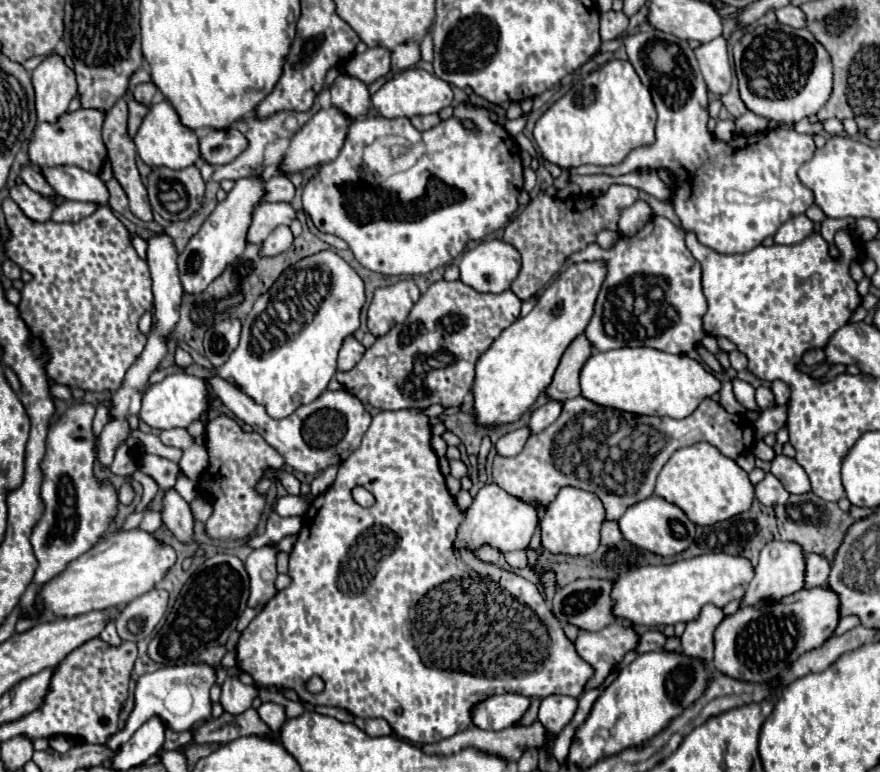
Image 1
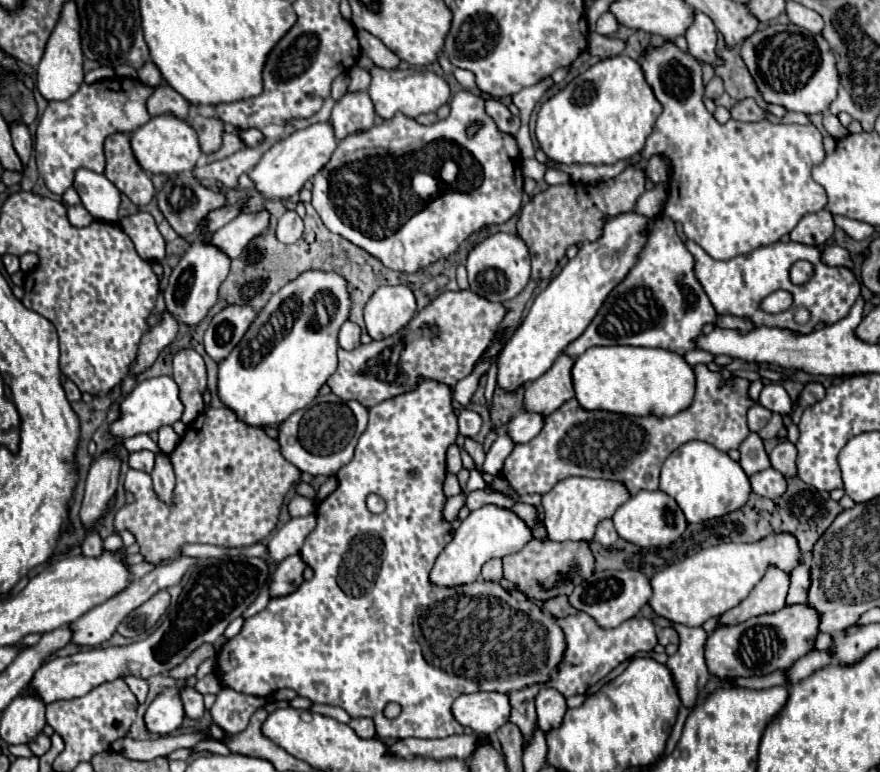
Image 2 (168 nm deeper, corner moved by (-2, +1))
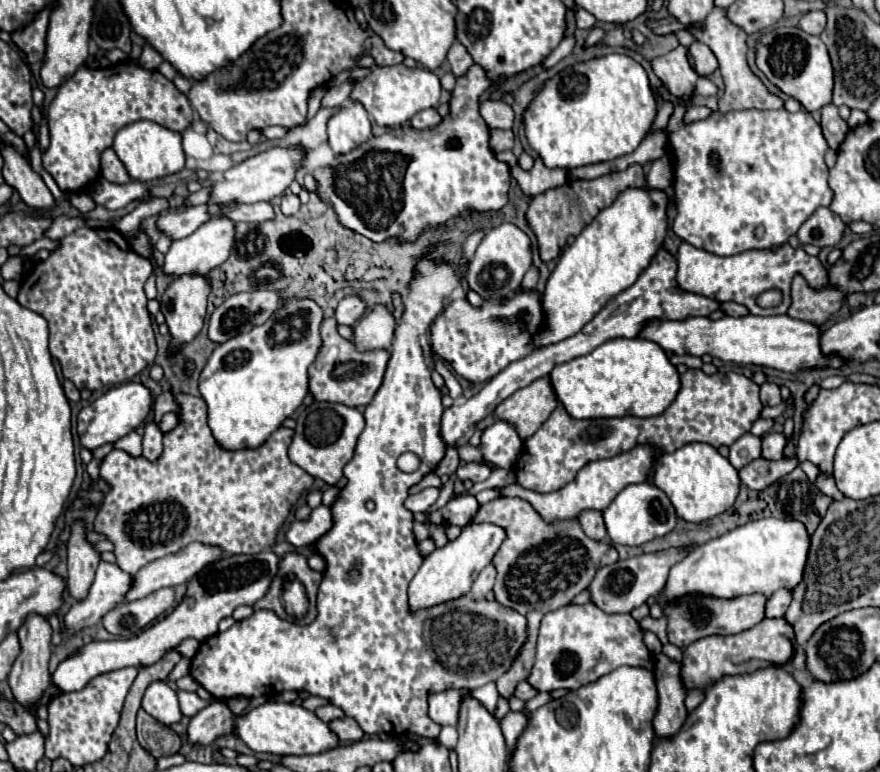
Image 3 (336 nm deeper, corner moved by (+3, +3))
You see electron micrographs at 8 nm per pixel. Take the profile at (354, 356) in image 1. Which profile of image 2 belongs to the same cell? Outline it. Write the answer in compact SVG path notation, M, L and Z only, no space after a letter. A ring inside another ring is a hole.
M346 321L342 327L340 327L340 347L346 349L346 351L352 351L360 345L360 327L352 321Z

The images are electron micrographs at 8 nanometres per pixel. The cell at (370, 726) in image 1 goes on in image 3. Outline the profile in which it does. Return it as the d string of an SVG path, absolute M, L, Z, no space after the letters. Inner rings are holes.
M351 717L345 719L333 719L327 723L329 729L339 737L339 741L343 743L353 743L353 741L361 741L365 737L363 729L357 725L357 721L353 721Z

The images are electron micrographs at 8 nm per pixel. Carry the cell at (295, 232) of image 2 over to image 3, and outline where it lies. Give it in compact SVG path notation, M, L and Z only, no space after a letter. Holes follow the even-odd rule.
M287 191L287 193L281 197L281 211L283 211L285 215L295 215L295 213L299 211L299 207L301 207L301 201L299 201L299 197L293 195L291 191Z

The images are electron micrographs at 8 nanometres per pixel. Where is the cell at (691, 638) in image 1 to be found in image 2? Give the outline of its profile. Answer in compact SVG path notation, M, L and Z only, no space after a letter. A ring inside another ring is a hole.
M672 623L672 626L680 635L680 645L678 651L668 657L666 667L670 667L674 681L678 683L678 693L682 695L682 703L686 707L694 707L698 693L712 677L704 657L704 645L708 633L702 627L686 627L677 623Z

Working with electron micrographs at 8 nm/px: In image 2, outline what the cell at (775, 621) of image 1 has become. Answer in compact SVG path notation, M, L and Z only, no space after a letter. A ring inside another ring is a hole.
M802 603L786 605L776 613L750 617L738 625L718 625L706 641L706 663L712 675L724 679L762 677L778 669L786 671L792 663L814 649L814 639L820 633L820 613Z

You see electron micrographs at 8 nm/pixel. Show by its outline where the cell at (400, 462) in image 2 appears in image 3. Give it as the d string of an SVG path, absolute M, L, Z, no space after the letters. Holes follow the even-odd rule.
M421 257L417 261L417 265L415 265L415 275L413 275L413 279L407 285L407 293L403 295L403 307L405 309L403 309L401 319L397 321L397 327L395 327L395 339L393 339L393 345L389 349L389 361L387 361L387 369L385 369L385 375L383 375L383 383L381 383L379 391L375 393L373 401L365 409L365 429L359 435L359 441L357 441L353 459L345 467L345 477L349 479L349 483L343 487L339 499L331 507L333 509L333 527L331 527L331 531L317 541L317 551L327 561L325 577L323 577L323 581L319 585L319 595L317 595L317 611L319 611L317 613L317 619L313 623L309 623L309 625L297 625L293 621L281 621L275 613L255 611L251 617L247 617L243 621L237 621L227 631L207 637L199 645L195 657L191 659L189 675L203 689L207 689L213 697L225 701L229 697L261 697L261 695L277 695L281 691L307 691L307 693L317 695L317 697L325 697L333 705L341 707L345 711L345 715L347 717L353 717L367 735L375 735L375 733L383 733L383 731L387 735L401 735L401 733L407 733L409 731L409 733L417 733L417 735L423 735L423 737L437 737L439 731L441 731L441 725L433 725L433 721L429 721L429 717L425 717L425 697L429 697L429 693L445 691L445 689L475 689L475 687L481 687L481 685L485 685L489 681L497 681L497 677L501 677L501 673L505 673L505 669L509 669L509 665L513 663L513 657L517 657L517 653L519 653L519 649L521 649L521 645L525 641L525 617L521 617L513 609L505 609L497 601L487 601L487 599L473 601L469 595L465 595L465 597L461 597L457 601L449 601L445 605L435 605L431 609L417 611L417 613L411 613L407 609L407 585L413 579L413 575L417 573L417 569L421 567L423 557L419 555L417 543L415 543L415 537L413 537L413 515L403 507L403 501L409 495L407 489L411 485L419 483L427 473L431 473L437 467L437 463L443 459L445 449L447 449L447 445L441 441L441 413L443 413L441 393L433 385L431 371L429 371L429 367L423 361L423 351L421 351L419 337L421 337L421 333L425 333L429 329L429 325L435 319L435 315L443 309L445 299L449 299L453 295L453 291L461 287L463 275L465 273L461 273L461 267L457 265L457 261L435 261L435 259ZM405 451L413 451L421 459L419 469L413 471L413 473L403 473L397 467L397 457L401 453L405 453ZM367 501L373 501L375 503L375 509L373 511L367 511L367 507L365 507Z

